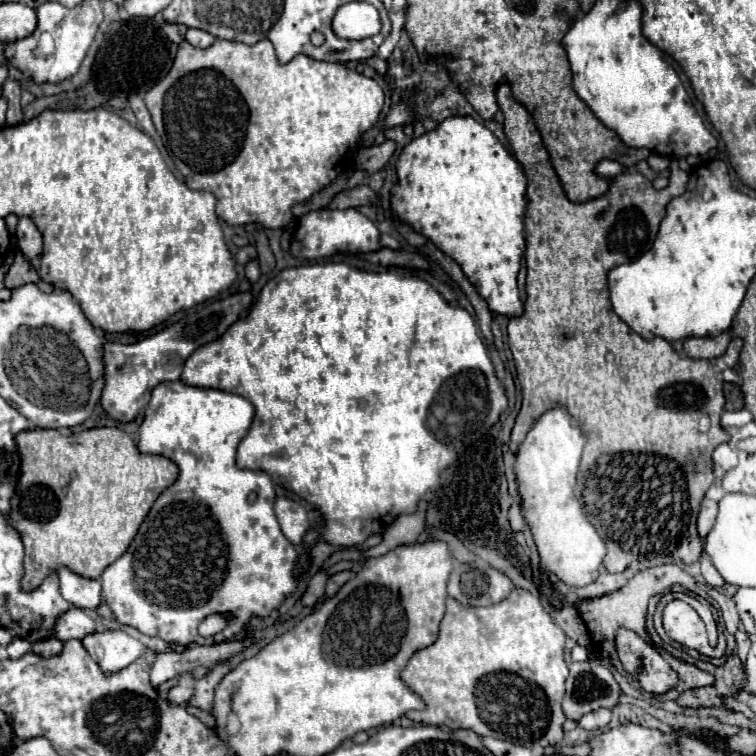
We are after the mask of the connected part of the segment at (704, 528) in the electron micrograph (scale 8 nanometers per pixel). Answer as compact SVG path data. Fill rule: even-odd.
M704 498L702 500L702 510L700 510L700 516L698 516L698 536L700 536L702 544L706 542L706 536L708 536L708 532L714 526L716 512L718 512L718 504L708 500L708 498Z

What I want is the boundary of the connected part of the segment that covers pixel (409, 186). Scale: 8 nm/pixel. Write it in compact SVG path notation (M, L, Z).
M452 116L438 128L414 138L404 146L396 162L398 182L390 190L390 208L394 218L410 224L416 232L430 238L444 254L454 258L470 284L496 314L520 316L516 276L524 254L524 212L526 212L526 174L520 162L500 140L472 116Z

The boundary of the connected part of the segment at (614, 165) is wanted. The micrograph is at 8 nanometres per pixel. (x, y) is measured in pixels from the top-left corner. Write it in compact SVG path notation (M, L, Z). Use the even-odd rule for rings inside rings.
M600 160L600 164L596 164L596 176L604 180L614 180L622 172L626 172L626 168L616 160Z

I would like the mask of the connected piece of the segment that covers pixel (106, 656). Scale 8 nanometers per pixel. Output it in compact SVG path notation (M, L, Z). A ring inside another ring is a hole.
M120 630L110 632L94 632L82 640L84 648L90 652L92 660L100 664L100 670L104 674L120 672L120 668L126 668L132 664L132 660L140 658L148 648L140 644L136 638L128 636Z

